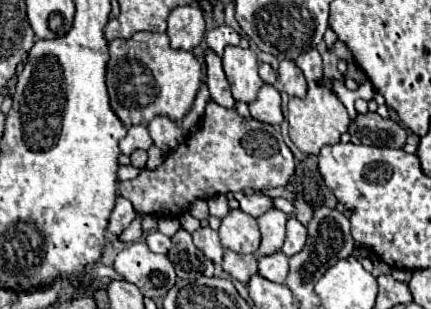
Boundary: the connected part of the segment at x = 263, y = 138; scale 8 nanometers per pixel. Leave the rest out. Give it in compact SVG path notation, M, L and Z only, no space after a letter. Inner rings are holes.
M213 101L207 103L203 125L183 141L155 169L141 169L135 179L119 181L119 195L133 203L137 215L181 217L197 199L211 199L219 193L251 189L285 187L295 171L293 153L285 145L281 131L273 125L241 117L235 109L225 109ZM251 135L251 141L249 141Z

